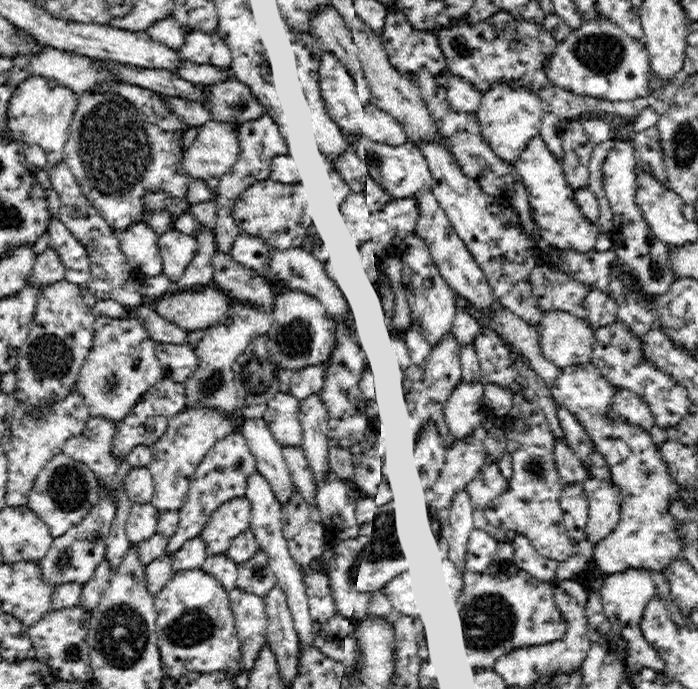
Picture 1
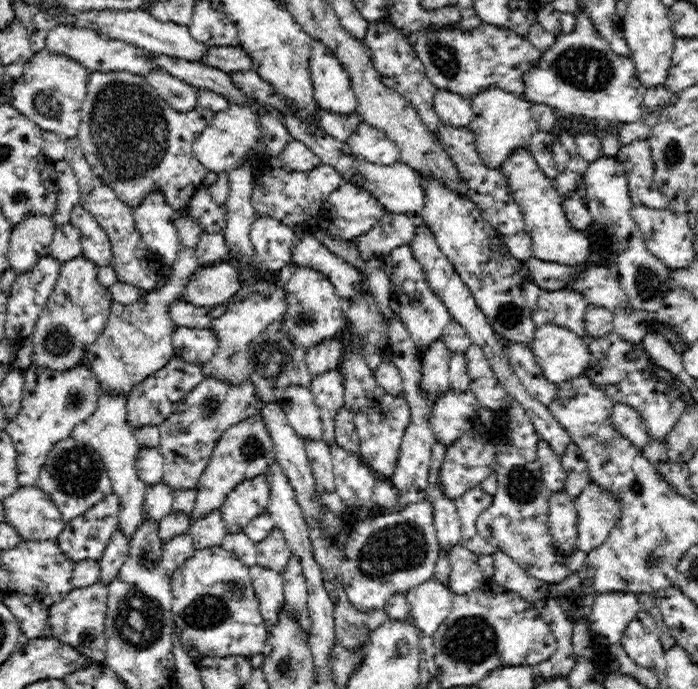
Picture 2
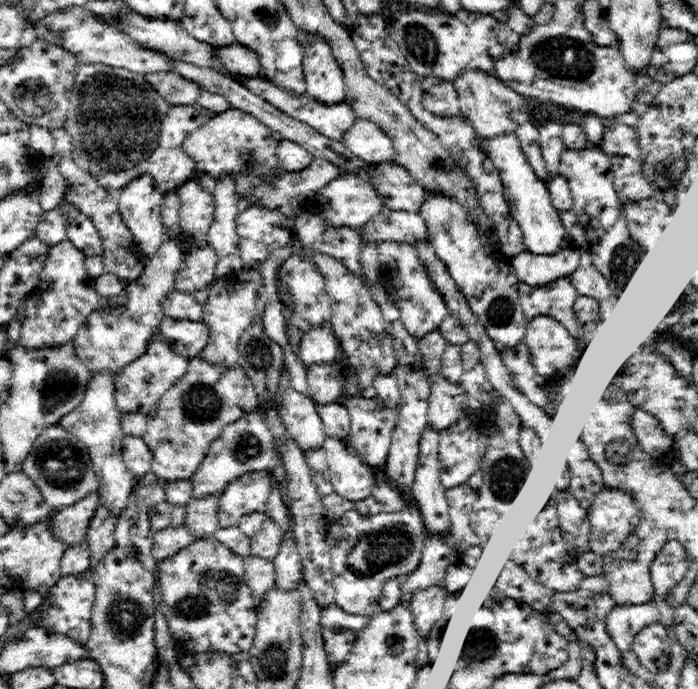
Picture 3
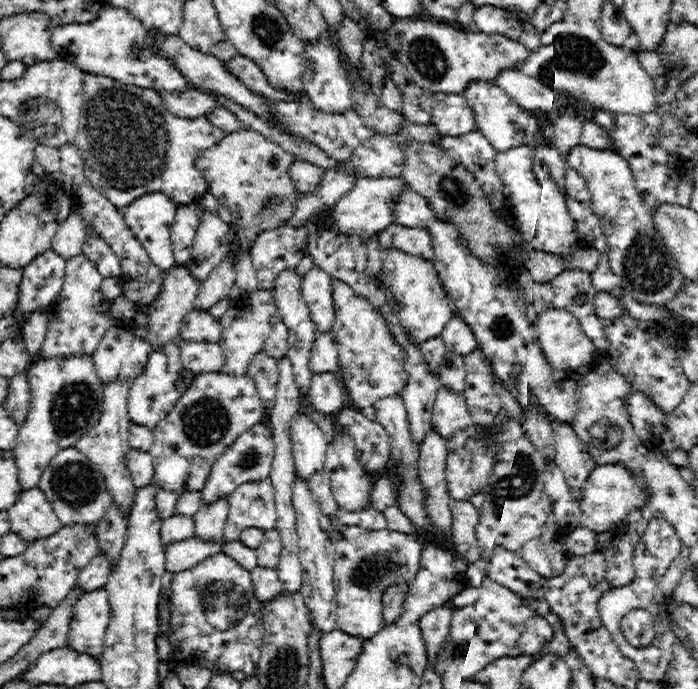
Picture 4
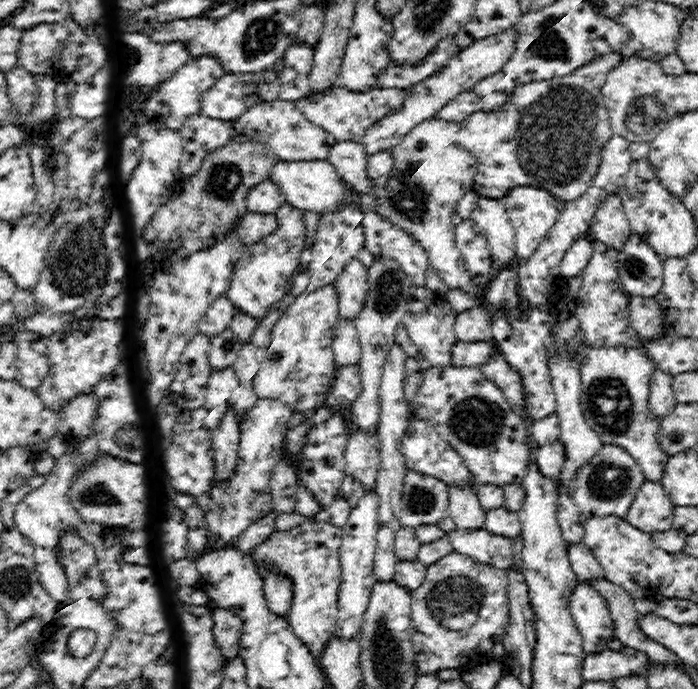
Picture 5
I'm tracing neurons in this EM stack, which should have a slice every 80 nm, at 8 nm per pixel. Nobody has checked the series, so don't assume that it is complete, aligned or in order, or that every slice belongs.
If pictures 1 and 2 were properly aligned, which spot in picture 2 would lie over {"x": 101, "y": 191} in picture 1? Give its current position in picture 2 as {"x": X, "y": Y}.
{"x": 118, "y": 173}

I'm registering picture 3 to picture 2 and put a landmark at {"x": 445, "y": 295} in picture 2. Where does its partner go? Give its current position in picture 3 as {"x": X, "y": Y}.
{"x": 443, "y": 293}

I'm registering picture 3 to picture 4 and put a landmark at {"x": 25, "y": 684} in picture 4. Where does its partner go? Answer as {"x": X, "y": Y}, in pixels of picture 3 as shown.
{"x": 12, "y": 664}

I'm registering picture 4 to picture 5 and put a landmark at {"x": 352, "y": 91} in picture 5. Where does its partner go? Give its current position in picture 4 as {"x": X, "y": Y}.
{"x": 337, "y": 108}

